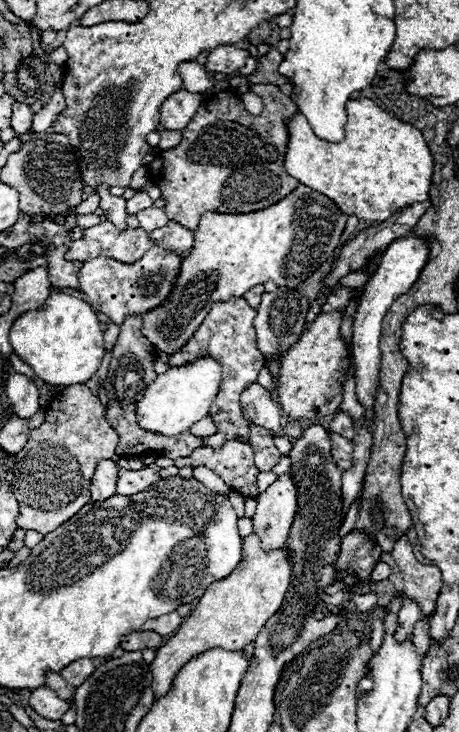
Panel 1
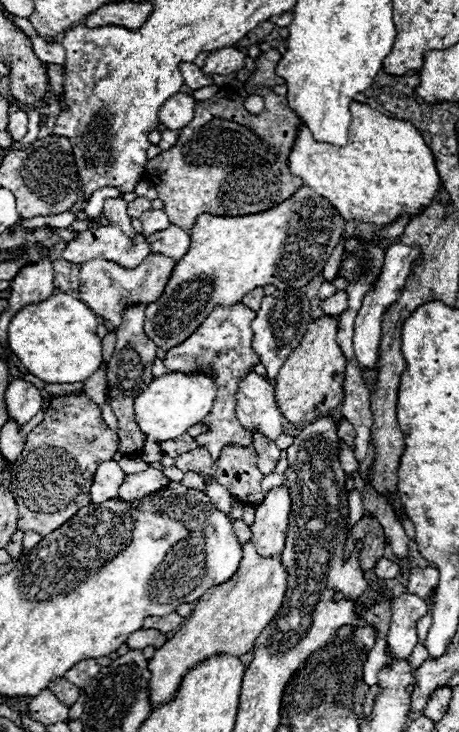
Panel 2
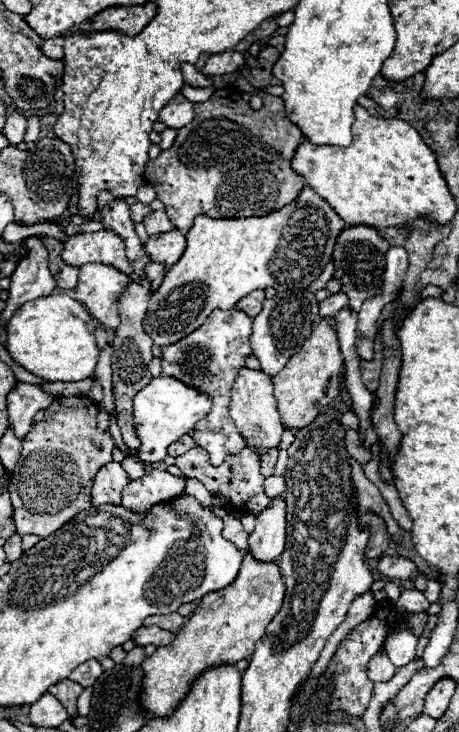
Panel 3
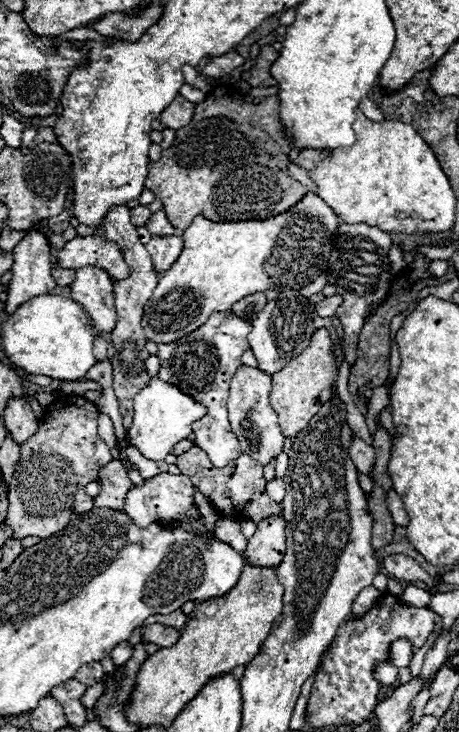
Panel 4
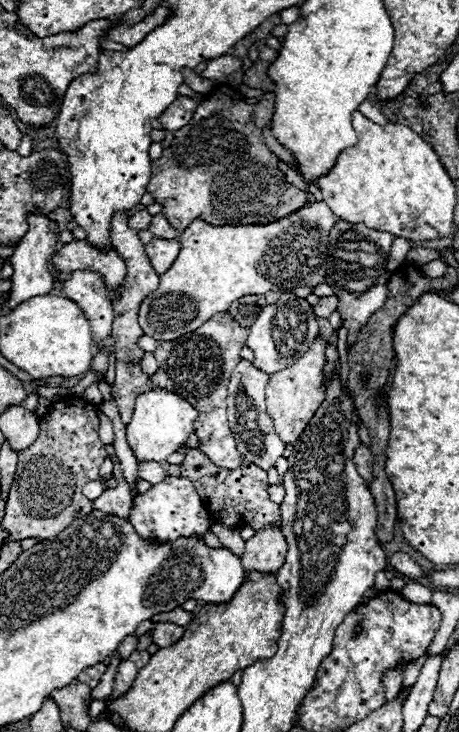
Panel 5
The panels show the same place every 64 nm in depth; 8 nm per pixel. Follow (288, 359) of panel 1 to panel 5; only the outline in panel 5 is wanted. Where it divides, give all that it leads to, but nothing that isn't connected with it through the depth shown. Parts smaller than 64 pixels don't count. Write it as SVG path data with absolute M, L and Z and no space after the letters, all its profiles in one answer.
M316 336L312 346L290 368L284 368L284 370L270 376L270 382L266 388L268 414L272 416L272 420L276 424L278 436L286 444L298 440L298 436L304 432L310 418L316 414L318 406L326 400L326 388L324 388L324 380L326 380L326 376L324 376L324 364L326 364L324 352L326 352L326 346L328 346L328 340L324 340L322 336Z

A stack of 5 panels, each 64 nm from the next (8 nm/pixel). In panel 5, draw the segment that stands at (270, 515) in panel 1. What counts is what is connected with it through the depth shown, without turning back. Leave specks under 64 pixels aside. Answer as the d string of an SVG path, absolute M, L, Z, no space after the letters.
M268 526L258 530L250 540L246 540L246 552L242 554L242 564L248 570L278 572L286 556L286 540L280 526Z

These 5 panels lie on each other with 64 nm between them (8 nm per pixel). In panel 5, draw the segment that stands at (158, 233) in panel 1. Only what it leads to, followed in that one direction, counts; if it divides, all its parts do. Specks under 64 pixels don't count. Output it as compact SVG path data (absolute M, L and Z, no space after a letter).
M152 238L152 242L146 244L146 254L152 262L152 268L156 270L156 274L164 274L172 262L176 260L180 252L180 240L164 240L164 238Z

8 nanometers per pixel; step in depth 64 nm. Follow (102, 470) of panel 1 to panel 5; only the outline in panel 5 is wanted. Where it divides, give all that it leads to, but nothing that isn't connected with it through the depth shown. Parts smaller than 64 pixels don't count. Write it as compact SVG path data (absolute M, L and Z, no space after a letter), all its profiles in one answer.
M114 454L110 456L110 460L112 460L112 464L114 464L112 478L116 480L116 486L114 486L114 488L106 488L106 490L94 500L94 508L96 508L96 510L104 510L104 512L112 512L114 516L124 516L124 518L128 518L130 506L132 506L130 484L124 480L120 460L118 460Z

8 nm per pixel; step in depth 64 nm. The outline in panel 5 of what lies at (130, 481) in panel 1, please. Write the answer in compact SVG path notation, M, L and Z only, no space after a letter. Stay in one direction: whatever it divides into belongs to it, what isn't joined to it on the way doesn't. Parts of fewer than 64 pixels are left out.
M166 476L162 482L152 484L152 488L144 494L136 494L132 498L132 508L130 508L130 516L128 520L132 522L132 526L136 528L136 532L140 532L140 536L146 538L156 538L156 540L176 540L180 536L192 536L196 534L198 538L204 536L204 532L210 528L210 522L206 518L206 508L196 492L196 488L192 486L192 482L188 478L174 478L174 476Z

